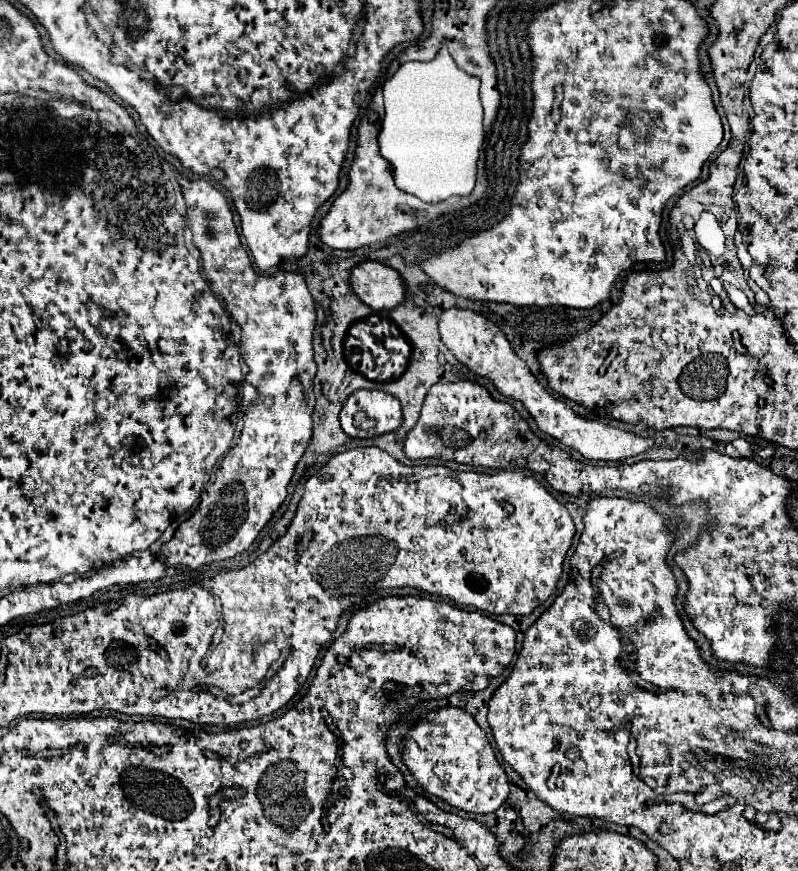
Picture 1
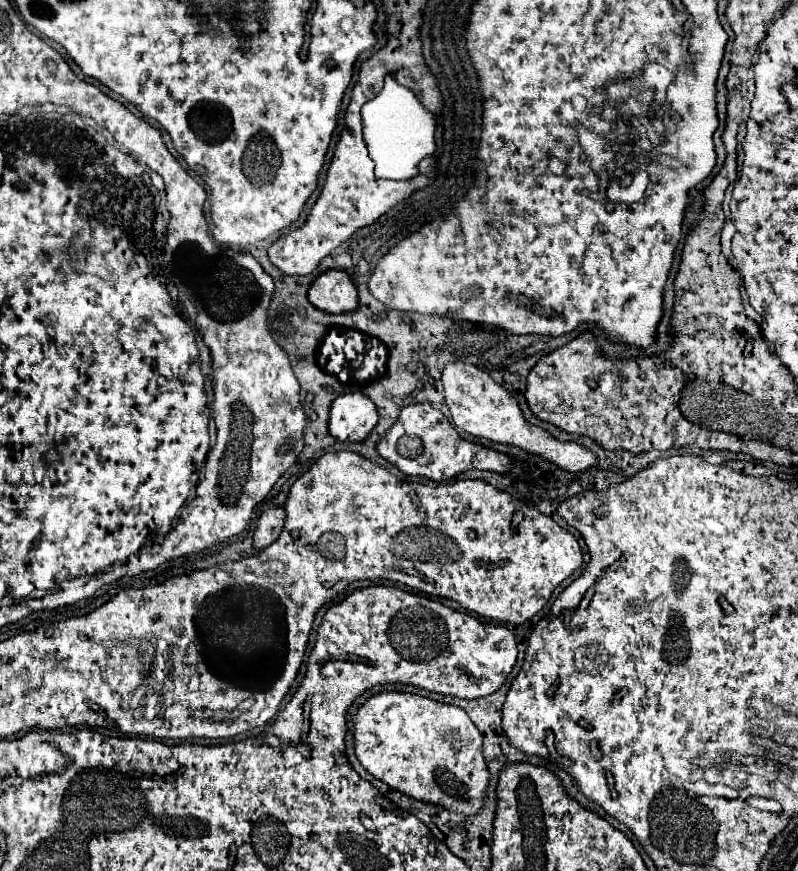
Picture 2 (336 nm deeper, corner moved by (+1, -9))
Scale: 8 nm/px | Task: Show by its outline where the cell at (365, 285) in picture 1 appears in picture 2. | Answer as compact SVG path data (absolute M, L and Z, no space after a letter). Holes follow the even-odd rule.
M328 270L320 274L310 290L308 300L330 314L344 314L358 310L358 290L354 280L344 270Z

